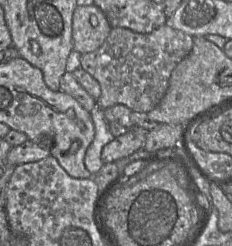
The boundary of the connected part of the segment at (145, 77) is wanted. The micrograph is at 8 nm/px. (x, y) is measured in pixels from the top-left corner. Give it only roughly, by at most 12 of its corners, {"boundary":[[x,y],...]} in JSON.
{"boundary":[[167,23],[112,27],[81,67],[97,106],[147,113],[191,52]]}

